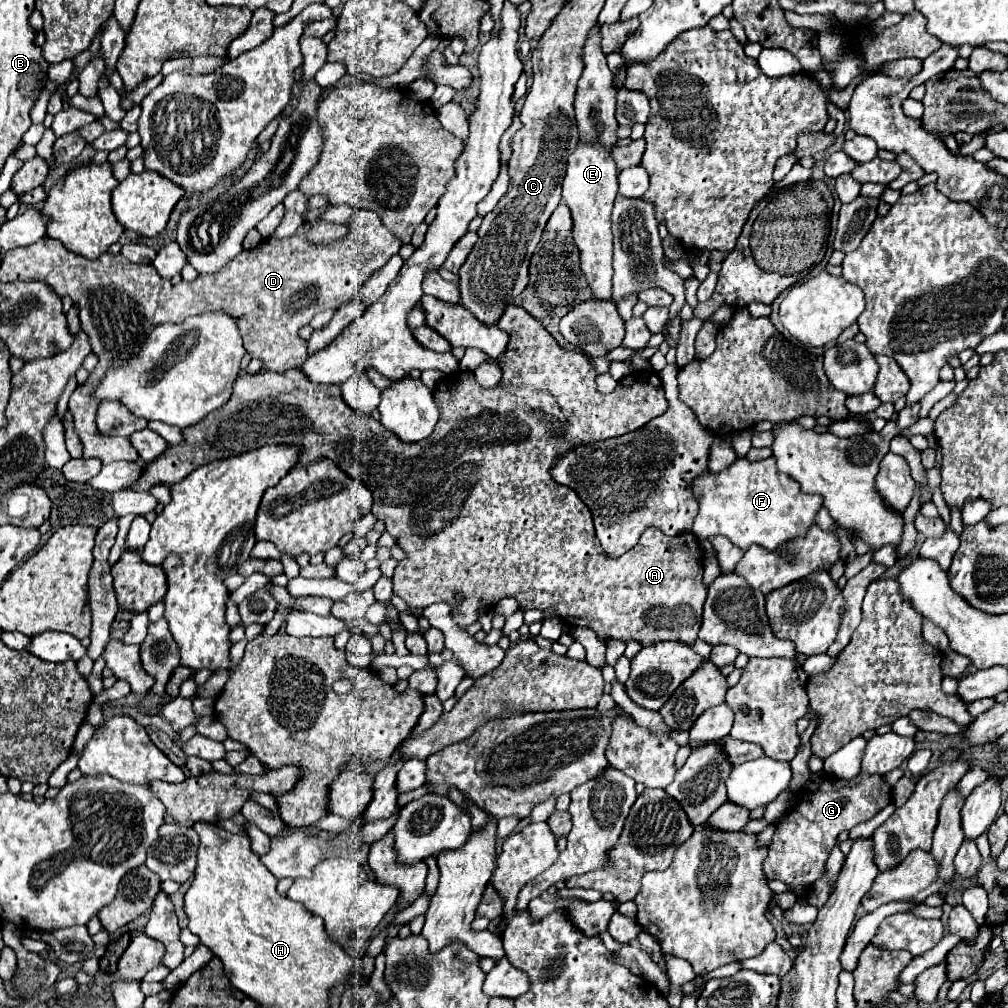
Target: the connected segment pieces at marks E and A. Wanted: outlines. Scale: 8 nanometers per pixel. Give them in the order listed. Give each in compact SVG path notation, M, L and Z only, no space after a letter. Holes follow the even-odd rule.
M577 144L575 152L569 156L567 174L563 178L563 200L567 202L573 218L573 242L581 254L581 272L599 300L611 298L611 278L613 278L613 236L611 236L611 210L617 196L617 166L609 152L599 144Z
M509 304L505 308L503 316L499 318L497 326L509 334L507 350L499 356L499 368L503 372L501 382L495 388L483 388L483 386L479 386L475 382L473 372L455 372L455 374L443 378L435 386L435 392L433 392L435 404L439 408L439 422L437 422L435 430L433 430L433 434L427 440L421 440L421 442L415 442L415 444L407 444L407 442L399 440L395 434L387 432L379 424L379 420L375 420L375 418L371 418L367 414L359 414L359 412L351 410L345 404L343 396L339 394L341 388L337 384L315 384L315 382L307 380L307 376L303 376L303 372L299 372L299 370L287 370L283 374L269 372L269 370L261 370L257 374L243 374L243 376L239 376L235 380L235 384L233 384L231 400L227 400L227 404L223 408L219 408L219 412L211 412L211 416L207 416L207 420L203 420L203 424L197 424L195 428L183 430L185 442L179 444L179 446L171 446L163 456L159 456L159 460L153 460L151 464L147 464L147 476L143 476L143 484L135 484L135 490L145 490L145 488L151 488L153 484L175 484L177 480L183 480L185 476L189 476L193 470L197 470L199 466L203 466L207 462L225 460L225 458L231 458L231 456L239 456L239 454L251 452L255 448L267 446L267 444L297 446L299 448L299 462L297 462L299 466L307 466L307 464L313 464L317 460L329 458L341 470L345 470L349 476L353 476L359 482L367 484L367 488L373 492L373 508L371 508L373 516L377 520L383 520L387 524L387 532L397 540L397 544L401 546L401 550L407 556L407 558L399 560L399 564L395 568L395 574L393 574L393 592L399 594L409 604L409 608L423 610L425 606L429 606L433 602L447 602L451 606L453 614L455 614L453 620L459 624L459 628L467 630L477 620L477 610L483 606L483 602L489 604L489 606L493 606L501 598L513 596L519 602L519 606L523 606L525 610L529 610L529 608L545 610L545 608L555 606L559 618L565 624L569 624L569 626L587 626L587 628L595 630L595 634L599 636L599 640L609 640L609 638L617 638L617 640L623 640L623 642L637 640L643 646L651 646L651 644L657 644L661 640L677 640L677 642L693 644L697 640L697 632L699 632L699 624L701 624L701 612L703 612L703 606L707 597L707 588L703 584L703 550L701 550L699 540L691 532L677 536L667 536L659 528L647 528L643 532L639 544L631 548L627 554L619 556L619 558L607 558L601 552L601 548L599 548L599 540L595 536L593 518L591 518L589 508L583 504L583 500L571 488L555 484L553 478L551 478L551 472L549 472L551 466L561 456L565 456L575 444L585 442L585 430L588 443L599 442L599 440L615 438L619 434L633 432L633 430L645 426L655 416L663 414L667 410L667 398L665 398L665 390L663 390L663 384L661 384L659 376L655 372L635 370L627 378L621 378L619 380L615 392L601 394L595 388L595 377L598 374L592 368L589 368L589 358L585 354L579 354L579 352L563 350L553 340L553 336L547 334L545 328L527 310ZM453 592L461 592L463 594L461 606L455 606Z

